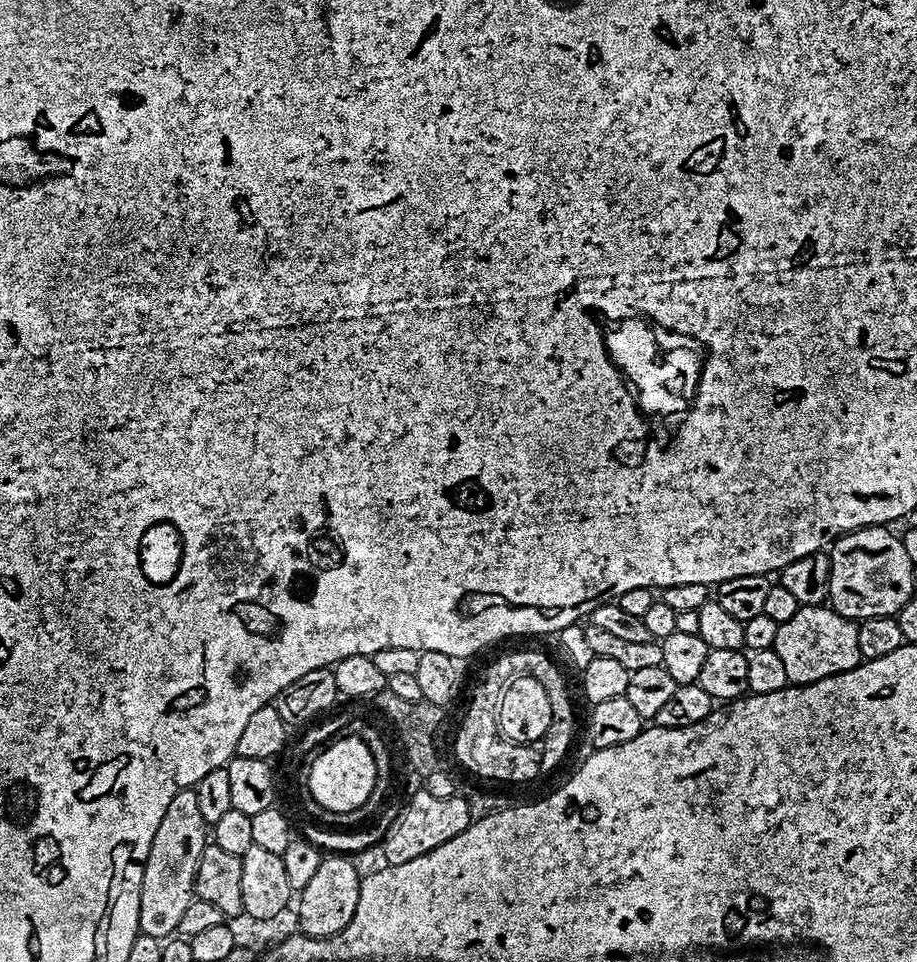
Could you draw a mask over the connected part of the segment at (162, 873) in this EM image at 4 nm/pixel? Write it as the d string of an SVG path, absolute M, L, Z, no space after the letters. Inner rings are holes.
M195 787L184 788L178 794L174 794L170 806L166 806L166 814L162 814L162 822L158 822L158 831L154 834L150 854L144 859L140 909L138 910L140 931L143 935L153 936L163 941L176 932L178 921L182 919L186 906L190 906L190 902L194 899L198 862L202 858L202 850L208 843L210 843L210 825L202 818L196 789Z

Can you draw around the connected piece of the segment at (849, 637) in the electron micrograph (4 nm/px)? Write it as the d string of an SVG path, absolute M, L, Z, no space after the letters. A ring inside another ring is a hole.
M805 604L790 618L778 626L778 638L774 648L786 669L789 685L813 684L822 678L854 670L862 662L858 650L857 621L847 620L830 606Z

